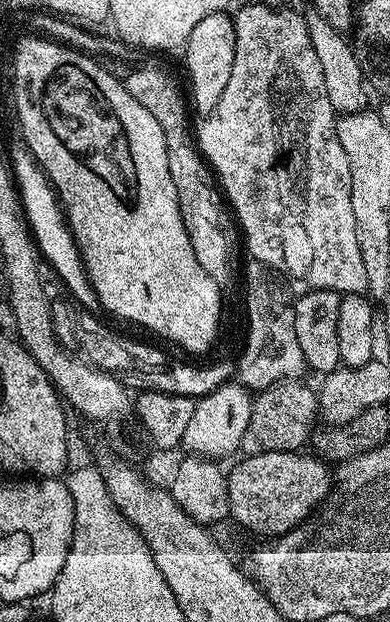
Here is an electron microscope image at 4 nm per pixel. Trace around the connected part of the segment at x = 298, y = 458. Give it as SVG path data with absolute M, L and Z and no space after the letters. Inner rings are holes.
M285 450L284 452L264 452L263 454L252 454L243 457L243 462L235 461L234 467L229 467L228 477L226 483L228 484L228 496L230 497L230 518L233 521L238 521L240 525L246 530L251 530L254 534L266 534L265 536L277 536L279 534L286 534L293 526L300 522L307 521L325 503L331 489L332 489L332 470L331 467L326 467L325 461L317 462L314 458L309 458L306 452L295 452L293 450Z

